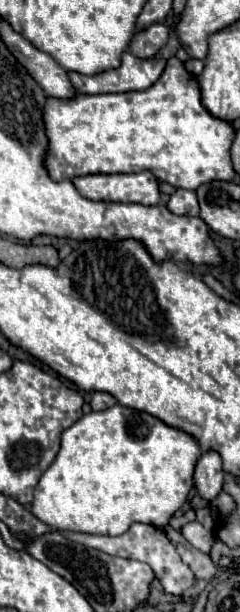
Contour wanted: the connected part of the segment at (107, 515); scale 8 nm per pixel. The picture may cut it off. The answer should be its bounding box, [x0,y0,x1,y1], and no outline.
[32,406,202,536]

